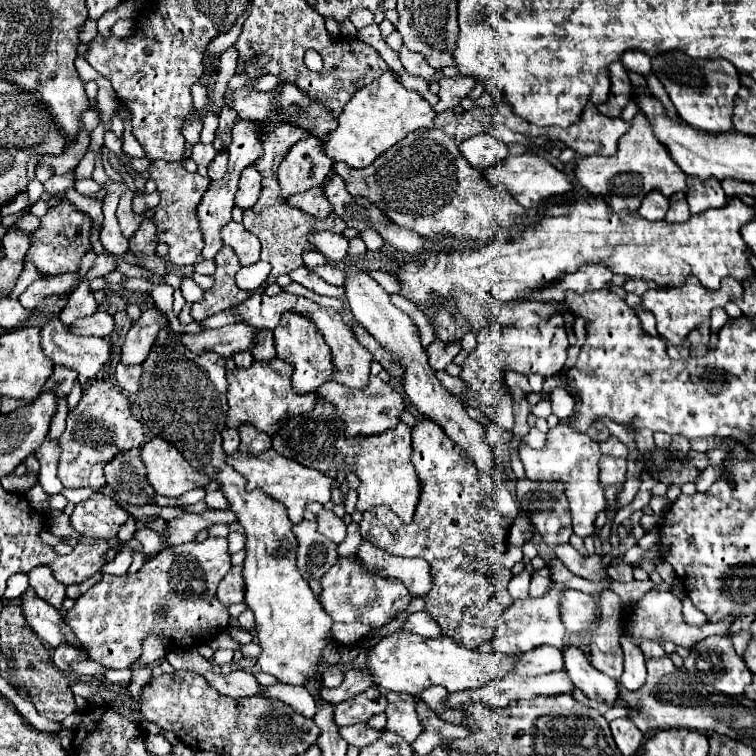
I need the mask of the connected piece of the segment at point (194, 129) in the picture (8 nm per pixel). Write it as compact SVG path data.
M195 112L195 114L193 114L193 120L191 120L189 124L185 124L185 126L187 126L187 128L185 128L187 146L193 148L193 146L199 142L199 132L201 132L201 126L203 126L203 122L199 120L199 114Z

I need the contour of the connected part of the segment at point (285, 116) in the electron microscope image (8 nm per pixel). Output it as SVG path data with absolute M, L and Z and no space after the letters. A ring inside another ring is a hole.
M281 86L279 90L273 92L257 92L257 90L227 90L225 92L225 104L229 108L233 108L237 112L239 118L247 118L247 120L273 120L273 122L293 122L305 130L309 130L313 136L317 136L319 140L327 138L327 134L331 130L335 130L337 120L327 114L327 110L323 108L323 104L311 100L307 94L303 94L297 86Z

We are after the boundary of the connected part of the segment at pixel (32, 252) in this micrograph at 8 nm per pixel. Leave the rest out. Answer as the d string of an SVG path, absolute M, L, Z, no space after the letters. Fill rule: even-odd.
M67 198L47 210L47 214L41 218L41 228L31 232L31 248L27 252L27 256L33 260L33 264L39 268L39 272L43 276L55 276L55 274L63 274L63 272L77 272L77 268L81 266L81 258L85 256L85 252L91 246L91 228L93 222L87 214L83 214L81 210L77 210Z

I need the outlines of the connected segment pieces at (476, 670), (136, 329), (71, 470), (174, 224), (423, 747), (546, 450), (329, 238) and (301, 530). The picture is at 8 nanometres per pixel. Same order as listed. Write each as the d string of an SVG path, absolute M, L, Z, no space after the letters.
M393 632L385 636L373 650L367 652L367 664L373 682L381 688L389 688L393 692L405 692L419 696L429 686L443 686L447 692L469 690L487 684L491 678L499 678L503 674L523 674L523 676L539 676L563 670L563 654L553 646L539 646L521 656L505 656L505 654L479 654L477 650L465 650L455 644L447 636L423 638L409 632Z
M159 308L143 310L139 322L133 322L131 330L127 332L125 344L121 348L121 362L123 364L143 364L147 358L159 330L169 324L167 314Z
M103 380L91 384L83 390L79 404L67 414L67 428L59 438L61 458L59 458L59 480L65 488L85 488L85 486L105 486L105 464L115 458L115 454L141 448L147 442L143 424L131 414L131 404L127 396Z
M153 160L149 166L151 178L157 184L157 192L161 196L159 206L153 214L153 224L157 226L157 242L163 242L169 246L169 262L175 266L191 266L197 262L203 250L203 238L199 230L199 222L195 216L197 204L201 202L207 186L211 184L209 178L199 176L197 172L187 172L181 162L165 162L165 160Z
M417 700L415 708L419 710L419 718L425 726L425 730L419 734L417 742L413 744L413 750L417 754L427 754L437 744L447 744L447 740L462 739L470 734L470 729L461 724L452 724L441 720L423 700Z
M559 424L549 430L547 442L543 448L533 450L527 444L519 446L521 462L525 464L525 472L529 480L545 480L545 482L563 482L565 494L569 498L571 516L573 516L573 532L581 538L587 538L595 532L595 516L605 510L605 494L599 482L597 462L601 458L599 444L593 442L587 434L575 432L569 424Z
M315 232L311 234L311 244L329 260L337 262L337 264L343 264L343 270L345 270L345 294L347 294L347 300L349 300L349 306L351 306L351 312L355 316L355 320L367 328L367 332L383 344L383 348L387 348L393 356L397 354L401 358L401 364L407 366L405 368L405 376L403 376L403 388L405 388L405 394L409 396L411 404L419 410L419 414L423 414L425 418L433 420L435 424L439 424L445 434L457 442L463 452L473 460L473 464L491 474L493 478L497 476L497 468L495 468L495 454L493 454L493 446L489 446L485 442L485 430L481 424L477 424L475 420L471 420L465 412L465 408L461 406L459 398L455 398L453 394L449 394L443 384L435 378L433 374L433 368L429 366L429 358L421 346L421 340L419 340L419 330L417 326L413 324L413 320L401 312L397 306L391 304L391 298L389 294L379 286L379 282L375 282L367 272L363 272L361 268L357 268L353 262L349 262L349 254L347 254L347 248L349 248L349 240L343 236L343 234L335 234L335 232Z
M303 520L293 524L293 534L297 538L297 568L303 578L309 582L311 578L321 580L323 574L337 562L337 544L327 540L317 532L317 524L311 520Z

